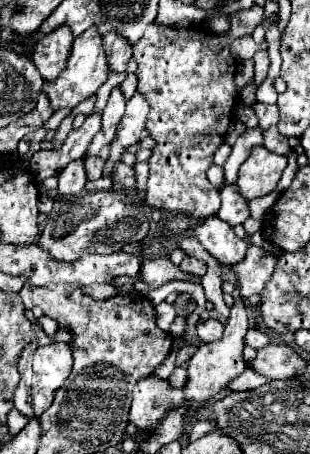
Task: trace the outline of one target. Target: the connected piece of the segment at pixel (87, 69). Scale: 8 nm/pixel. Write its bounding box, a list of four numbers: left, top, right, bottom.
[43,26,109,110]

